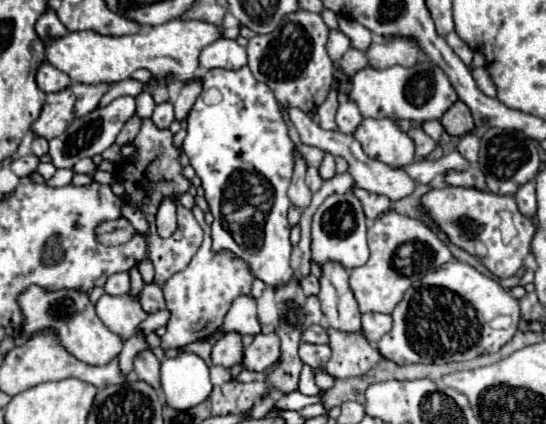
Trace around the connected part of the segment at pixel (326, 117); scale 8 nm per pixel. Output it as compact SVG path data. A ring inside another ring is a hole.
M336 86L330 90L326 102L322 106L318 106L318 118L320 118L320 126L324 130L334 130L338 132L338 126L334 122L334 114L336 114L336 108L338 108L338 98L336 98Z

